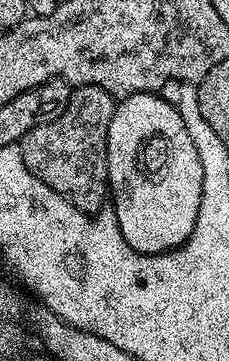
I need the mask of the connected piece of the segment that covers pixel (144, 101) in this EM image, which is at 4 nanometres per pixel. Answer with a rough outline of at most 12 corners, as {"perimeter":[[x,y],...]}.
{"perimeter":[[130,94],[108,124],[124,240],[192,236],[207,171],[182,114]]}

